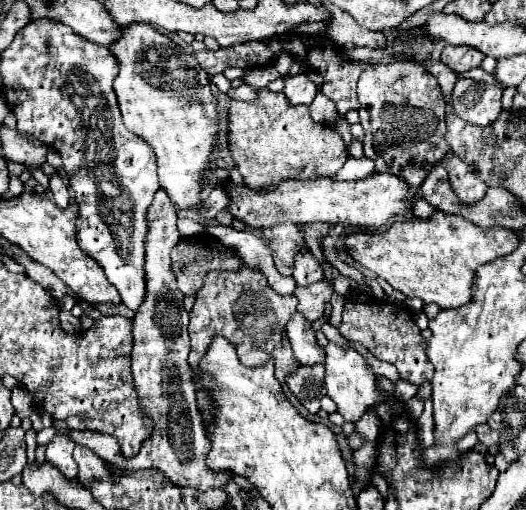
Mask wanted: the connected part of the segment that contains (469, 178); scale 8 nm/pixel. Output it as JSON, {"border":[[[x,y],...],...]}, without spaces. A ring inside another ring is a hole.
{"border":[[[449,156],[447,172],[451,190],[463,206],[473,206],[485,196],[487,186],[475,176],[475,170],[467,168],[467,164],[463,164],[457,156]]]}

